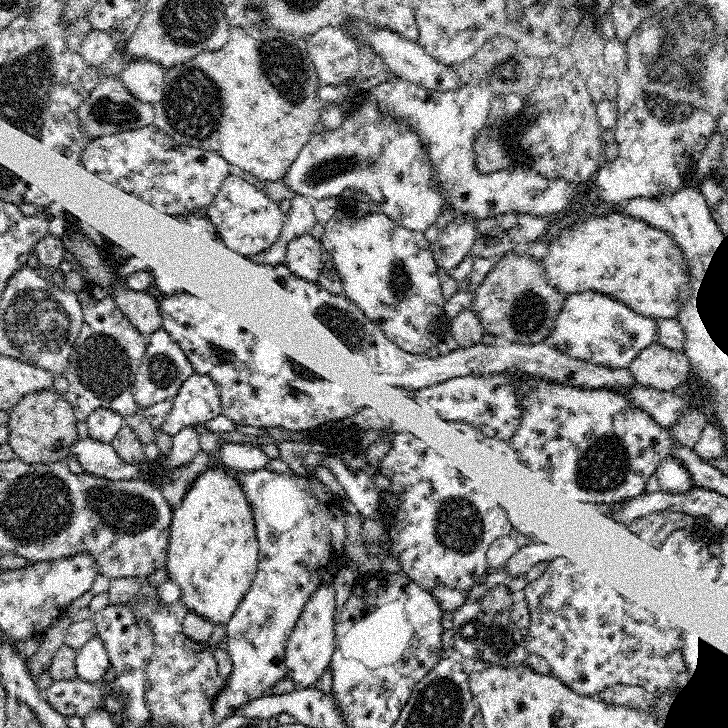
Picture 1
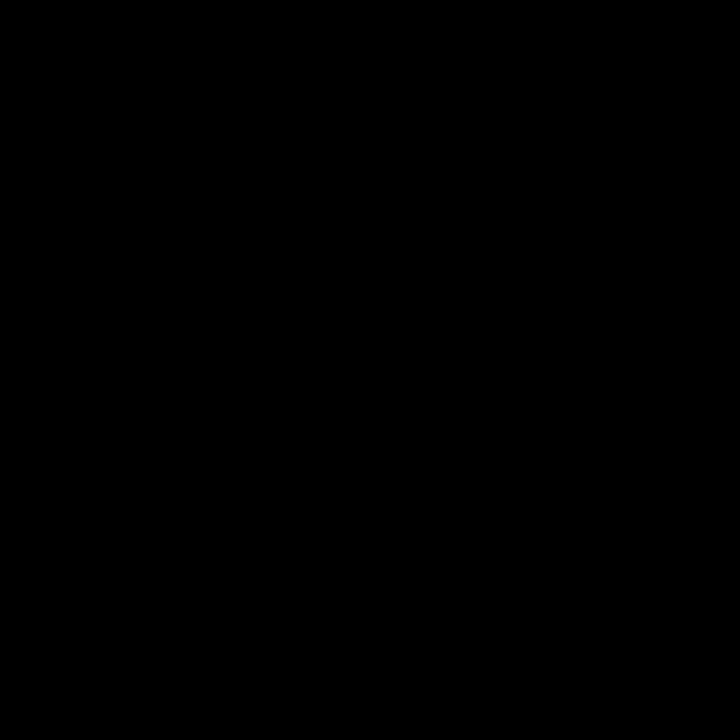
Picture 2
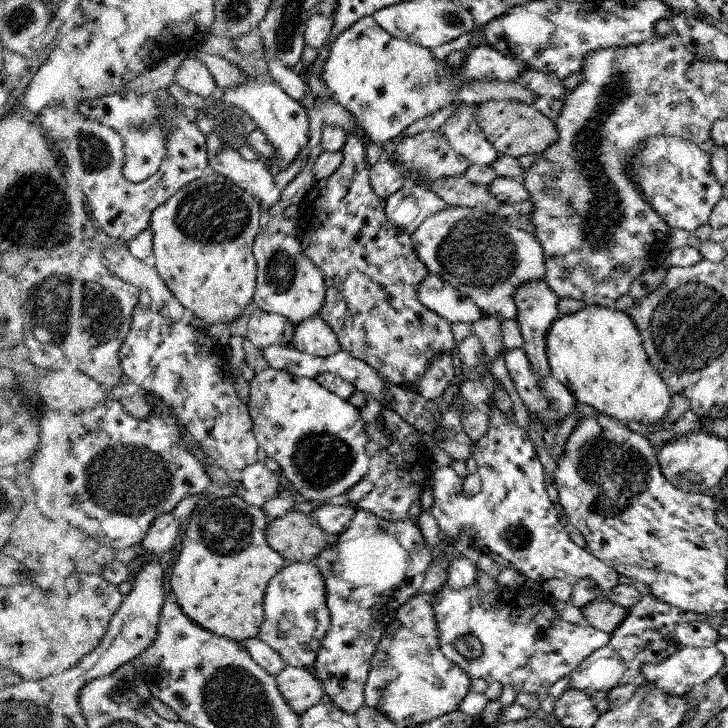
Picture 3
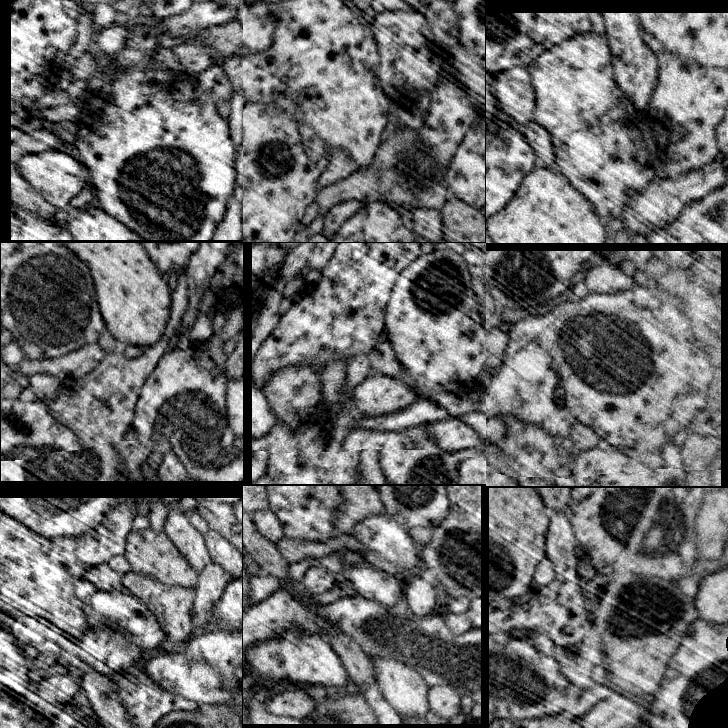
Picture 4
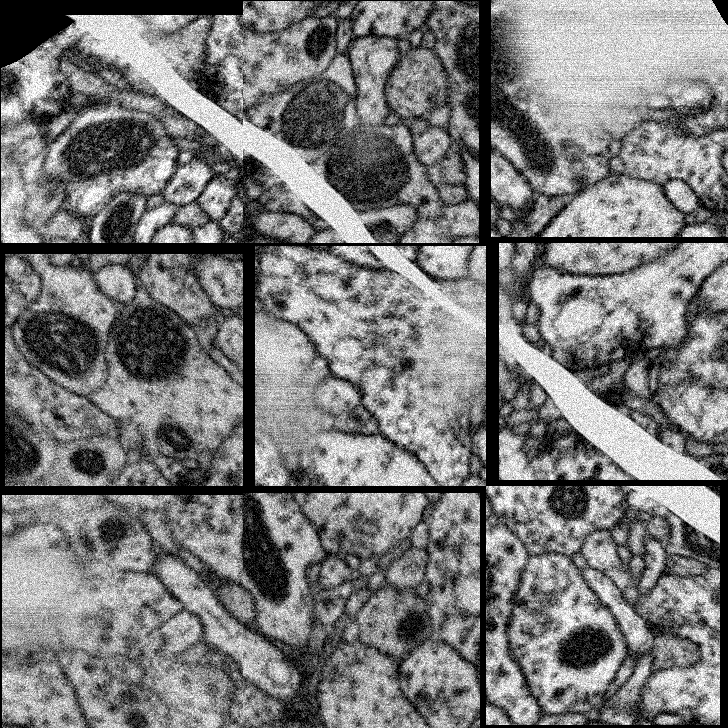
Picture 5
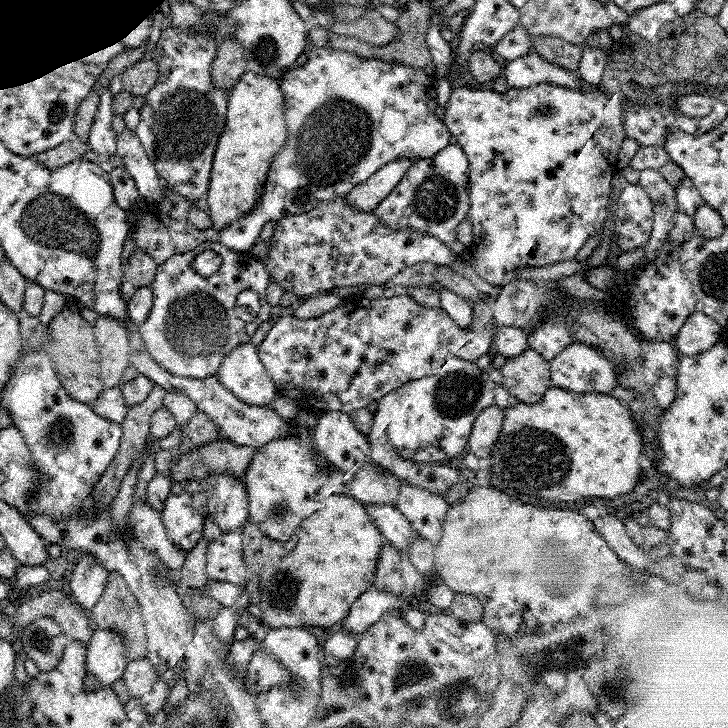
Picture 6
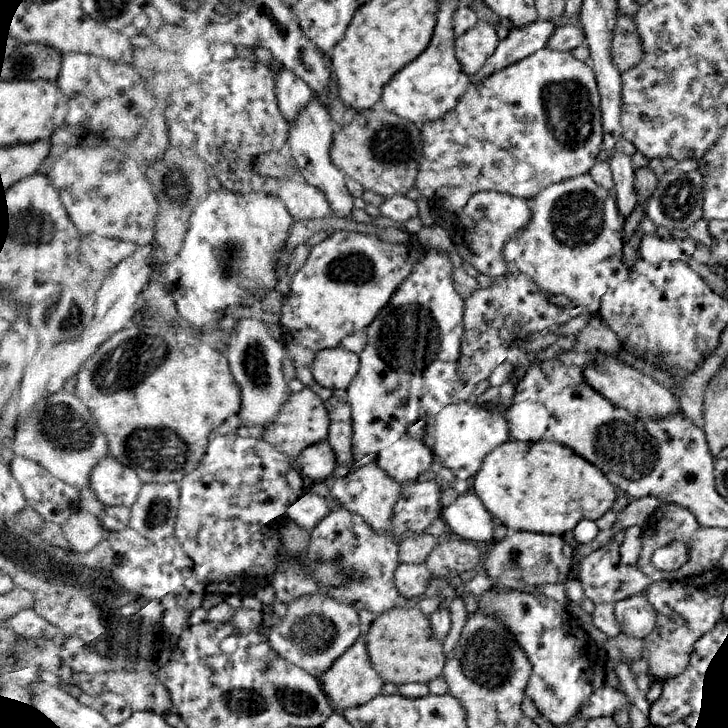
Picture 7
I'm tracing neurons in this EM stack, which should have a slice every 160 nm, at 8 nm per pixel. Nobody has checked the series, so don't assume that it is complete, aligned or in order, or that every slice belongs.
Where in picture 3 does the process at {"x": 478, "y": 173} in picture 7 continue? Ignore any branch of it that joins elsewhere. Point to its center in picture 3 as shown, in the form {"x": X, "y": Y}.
{"x": 412, "y": 683}

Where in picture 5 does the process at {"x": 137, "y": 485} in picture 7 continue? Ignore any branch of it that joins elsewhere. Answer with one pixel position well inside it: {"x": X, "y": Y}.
{"x": 122, "y": 283}

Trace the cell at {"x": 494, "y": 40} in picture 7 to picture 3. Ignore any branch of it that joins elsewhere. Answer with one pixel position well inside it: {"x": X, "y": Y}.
{"x": 303, "y": 688}

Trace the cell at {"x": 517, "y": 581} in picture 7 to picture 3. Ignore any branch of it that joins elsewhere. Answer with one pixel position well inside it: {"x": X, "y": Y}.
{"x": 603, "y": 234}

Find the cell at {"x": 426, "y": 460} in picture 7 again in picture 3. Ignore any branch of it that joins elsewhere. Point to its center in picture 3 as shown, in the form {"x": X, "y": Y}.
{"x": 476, "y": 252}

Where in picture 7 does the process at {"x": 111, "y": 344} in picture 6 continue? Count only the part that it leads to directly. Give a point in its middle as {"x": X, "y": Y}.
{"x": 351, "y": 681}

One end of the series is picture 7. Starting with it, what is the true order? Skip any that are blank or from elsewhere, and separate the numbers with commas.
7, 1, 5, 3, 4, 6

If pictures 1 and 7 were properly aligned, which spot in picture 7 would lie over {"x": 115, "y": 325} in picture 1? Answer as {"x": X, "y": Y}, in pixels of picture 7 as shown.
{"x": 315, "y": 554}

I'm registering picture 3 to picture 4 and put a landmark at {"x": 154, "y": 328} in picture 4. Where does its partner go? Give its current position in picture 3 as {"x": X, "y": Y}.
{"x": 565, "y": 335}

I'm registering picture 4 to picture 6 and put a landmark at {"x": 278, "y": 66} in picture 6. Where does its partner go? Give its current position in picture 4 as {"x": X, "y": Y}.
{"x": 71, "y": 194}

